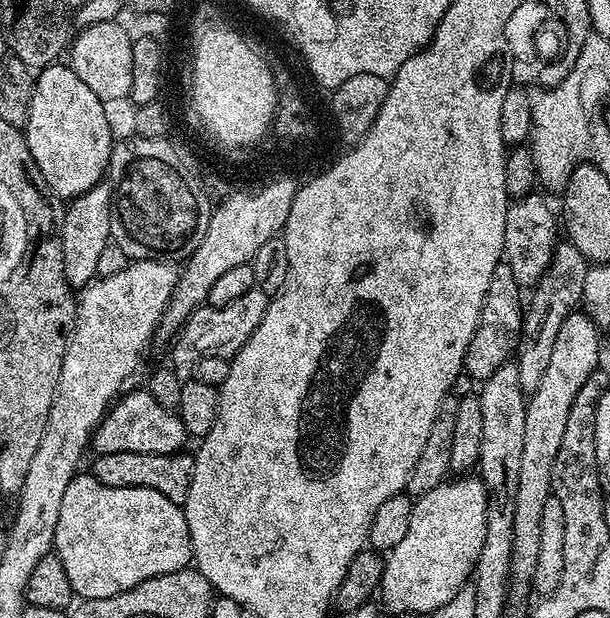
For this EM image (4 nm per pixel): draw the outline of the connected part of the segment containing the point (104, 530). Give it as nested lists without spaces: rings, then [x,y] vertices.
[[[77,473],[65,489],[61,513],[57,517],[57,533],[53,554],[65,565],[72,592],[80,600],[113,597],[125,593],[149,577],[184,570],[192,562],[189,525],[180,504],[169,501],[157,489],[144,487],[110,487],[101,485],[90,473]]]

